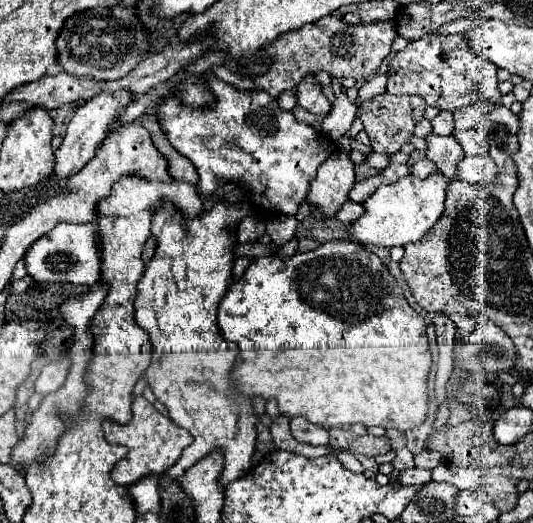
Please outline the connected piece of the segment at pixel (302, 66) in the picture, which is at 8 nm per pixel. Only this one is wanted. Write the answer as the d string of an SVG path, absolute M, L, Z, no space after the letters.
M322 17L316 23L304 25L298 31L290 31L276 39L272 45L264 49L268 57L274 59L268 73L254 77L254 85L260 91L278 97L282 91L296 87L306 75L316 71L326 71L330 77L342 79L352 77L356 81L368 79L376 73L380 63L388 57L390 45L396 39L396 21L380 21L370 25L350 25L342 17Z

